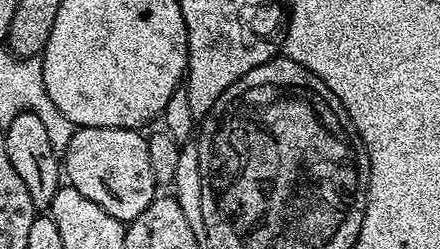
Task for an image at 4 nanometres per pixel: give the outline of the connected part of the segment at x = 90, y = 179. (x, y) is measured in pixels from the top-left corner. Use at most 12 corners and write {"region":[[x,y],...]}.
{"region":[[80,127],[64,175],[129,225],[156,197],[133,127]]}

